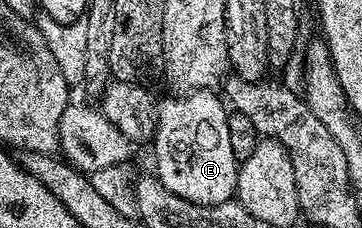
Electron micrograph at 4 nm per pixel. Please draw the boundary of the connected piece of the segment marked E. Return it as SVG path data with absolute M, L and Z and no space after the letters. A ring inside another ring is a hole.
M199 89L184 95L173 95L155 109L155 132L151 138L153 153L157 156L155 176L167 187L175 191L179 199L187 199L196 205L218 205L234 200L237 191L237 171L239 162L235 151L231 151L231 138L227 132L229 113L220 96L208 89Z

